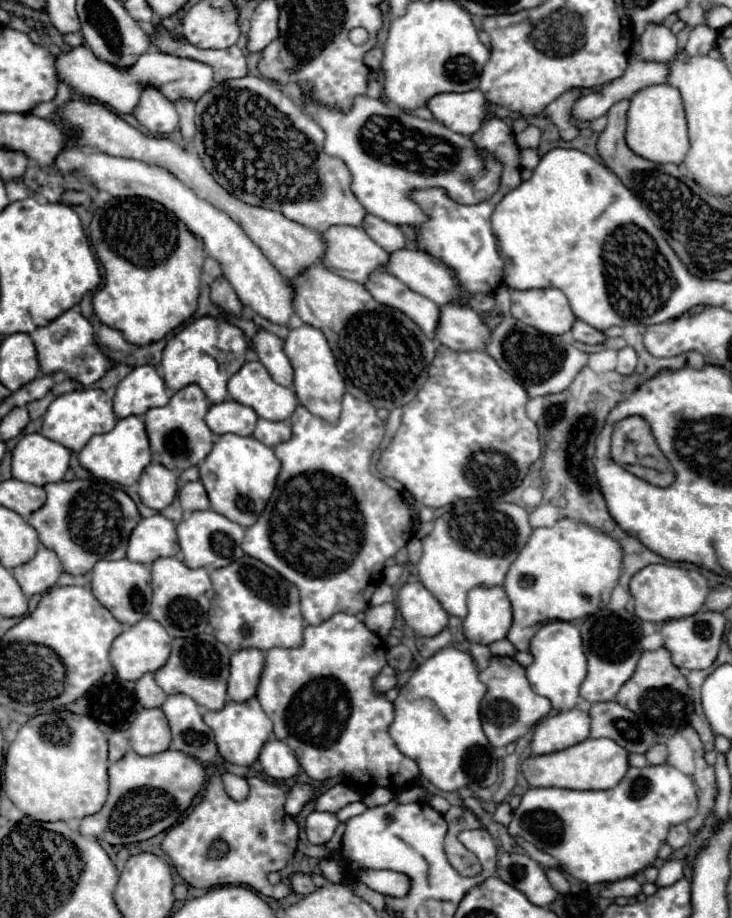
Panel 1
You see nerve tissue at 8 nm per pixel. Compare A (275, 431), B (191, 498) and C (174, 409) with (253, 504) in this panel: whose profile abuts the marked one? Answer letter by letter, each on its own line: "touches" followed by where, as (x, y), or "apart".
A: touches (262, 442)
B: touches (205, 490)
C: touches (208, 452)

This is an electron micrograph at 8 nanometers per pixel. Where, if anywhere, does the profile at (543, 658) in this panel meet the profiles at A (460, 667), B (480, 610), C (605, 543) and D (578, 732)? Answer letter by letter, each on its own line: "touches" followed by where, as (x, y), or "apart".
A: apart
B: apart
C: touches (544, 624)
D: touches (567, 709)

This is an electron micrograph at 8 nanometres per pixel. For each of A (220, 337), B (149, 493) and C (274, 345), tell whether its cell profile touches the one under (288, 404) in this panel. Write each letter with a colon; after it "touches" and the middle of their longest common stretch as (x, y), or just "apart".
A: touches (231, 377)
B: apart
C: touches (269, 373)

